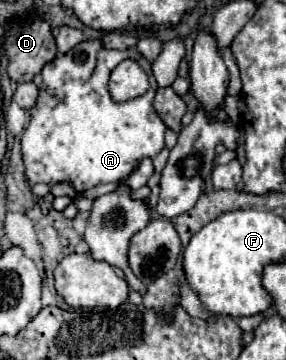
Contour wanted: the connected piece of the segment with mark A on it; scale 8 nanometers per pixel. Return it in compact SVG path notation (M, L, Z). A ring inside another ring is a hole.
M102 48L98 53L96 69L94 69L92 77L84 83L70 85L70 83L60 83L58 79L54 81L52 79L52 63L44 65L42 77L44 77L44 85L40 89L38 103L32 109L30 123L22 135L22 159L24 159L24 167L26 167L26 177L30 179L30 183L42 181L42 183L54 185L58 181L66 181L76 191L86 191L86 189L92 189L102 183L122 181L138 165L140 159L156 157L164 149L166 125L162 123L162 119L156 115L156 111L152 107L152 99L156 93L156 79L150 73L150 63L138 51L134 51L134 49L108 51L108 49ZM126 59L134 59L138 65L142 65L144 71L148 71L150 89L142 97L136 97L128 103L114 103L110 97L110 91L108 91L110 74L118 63L122 63Z

